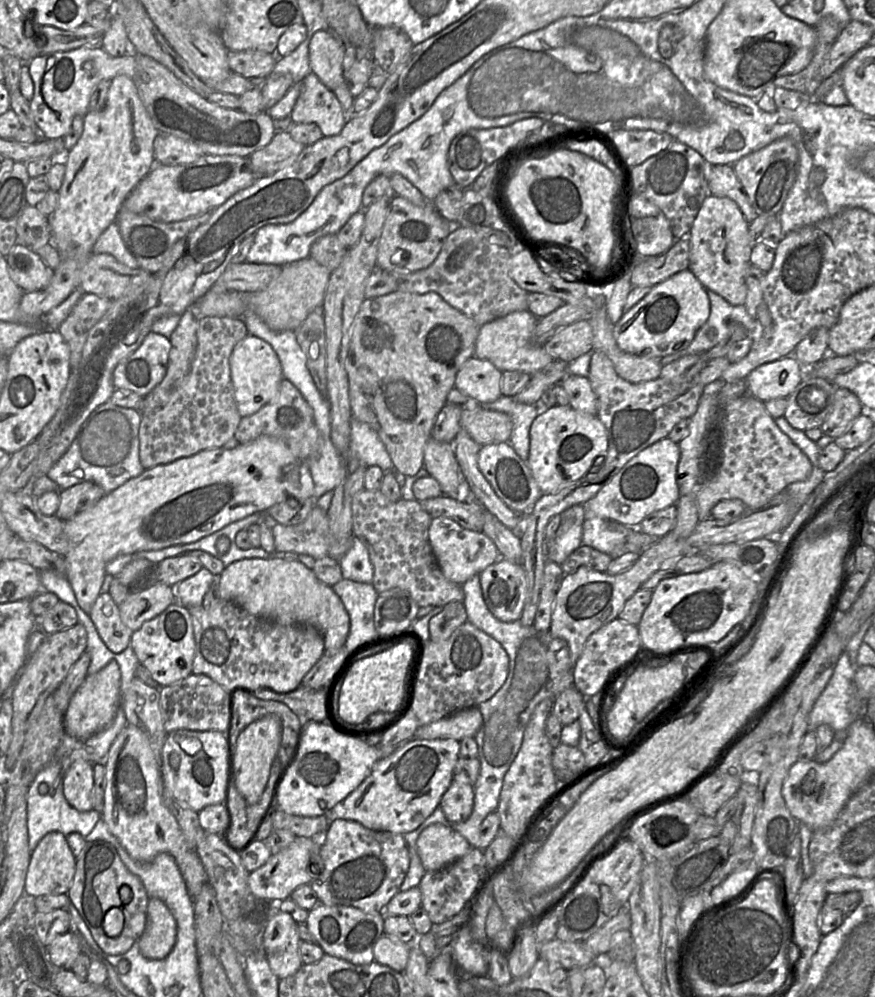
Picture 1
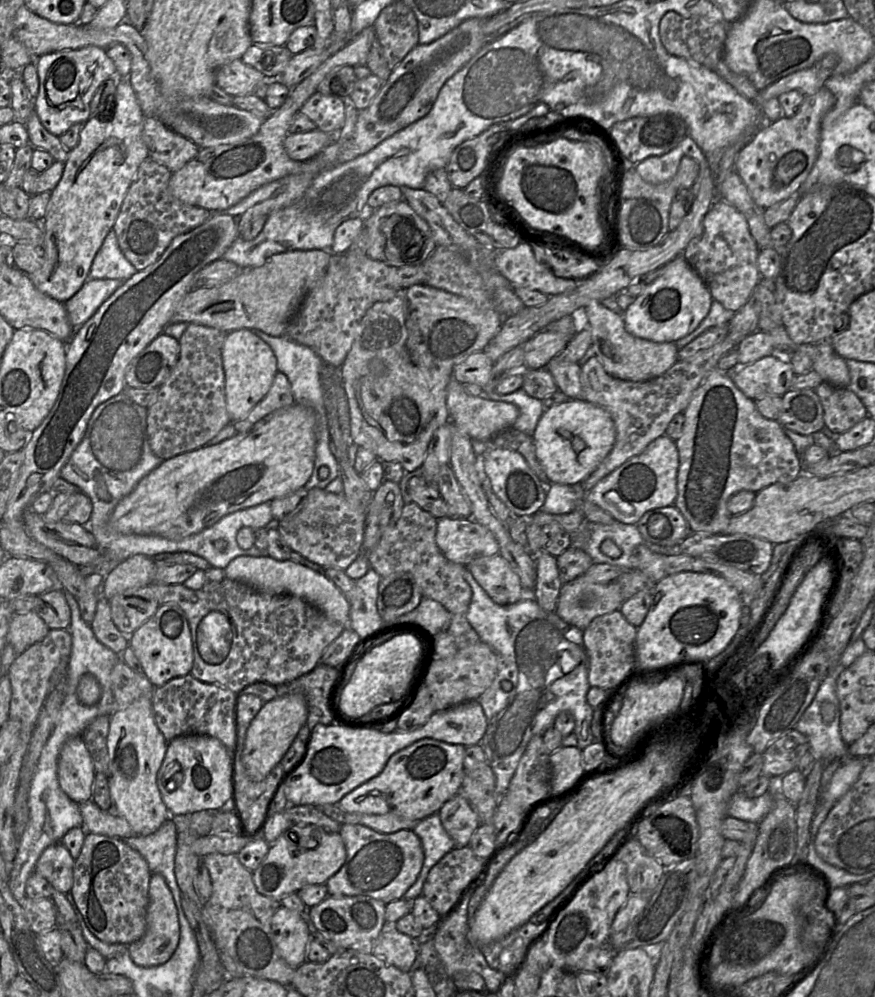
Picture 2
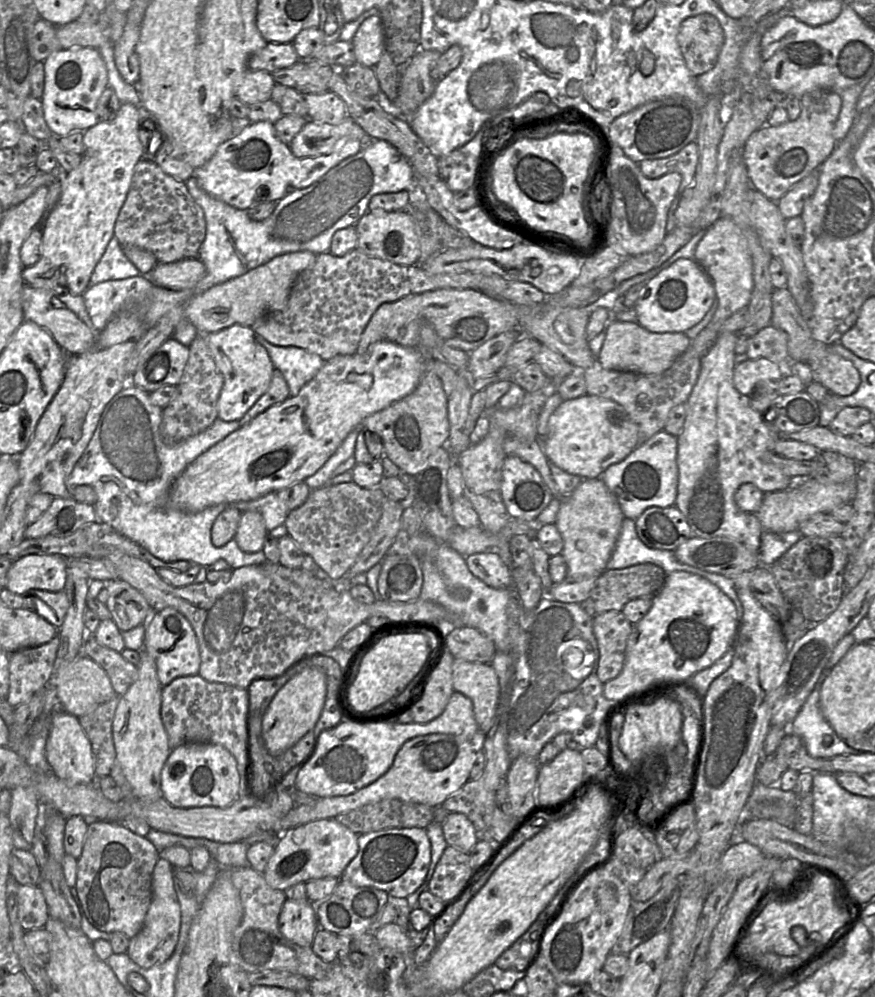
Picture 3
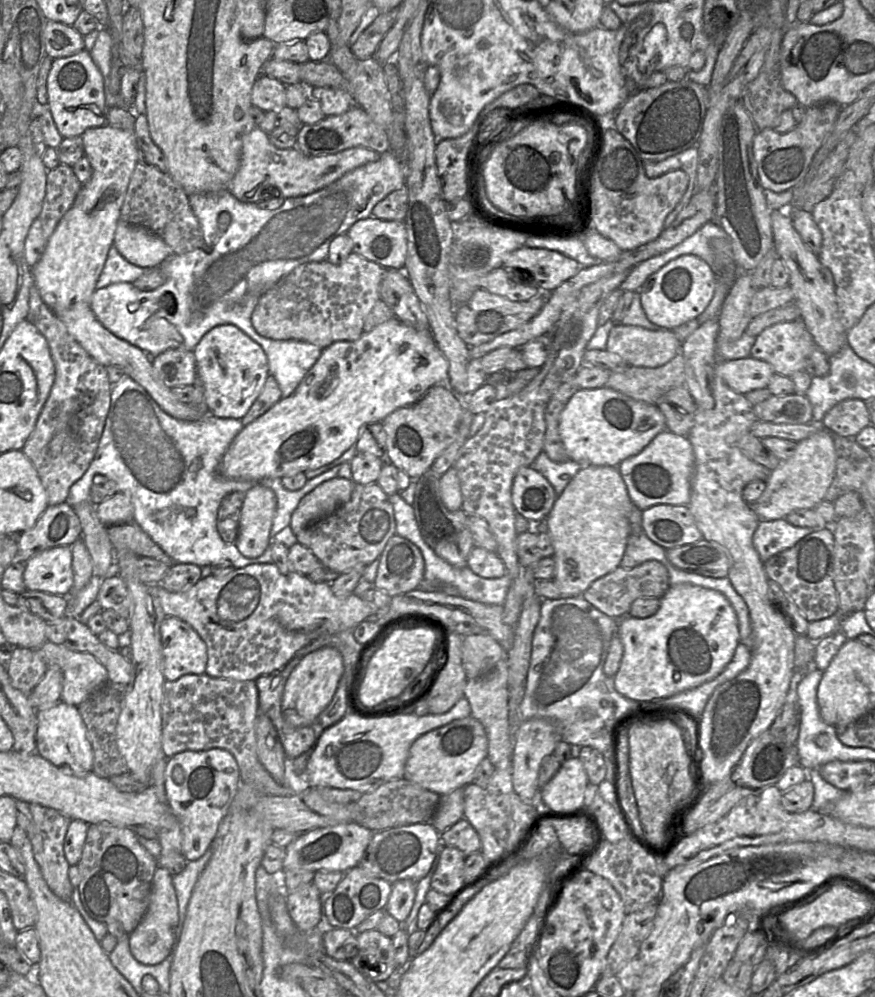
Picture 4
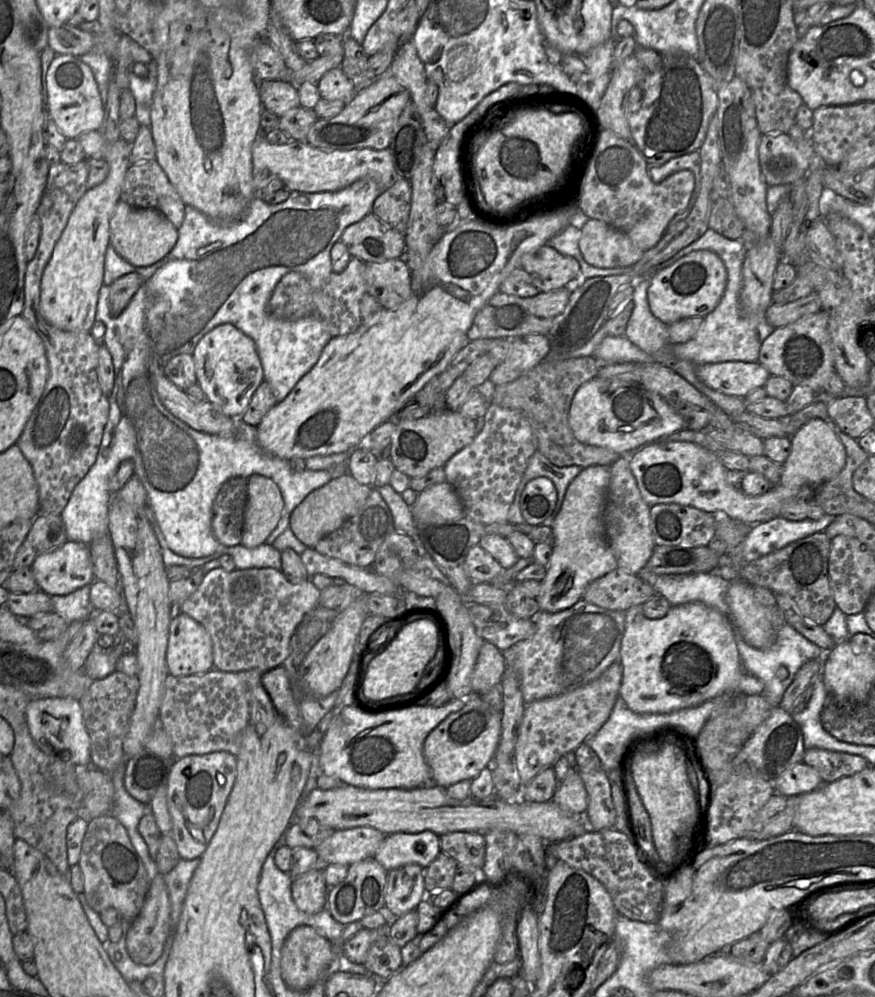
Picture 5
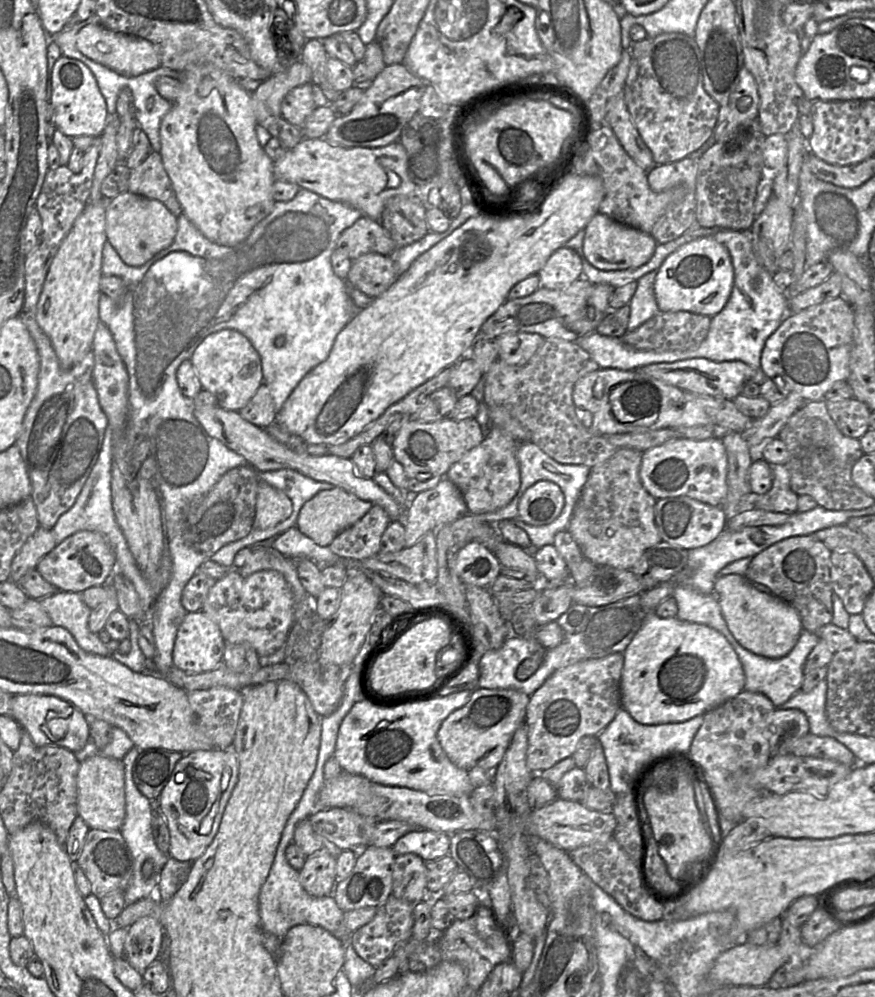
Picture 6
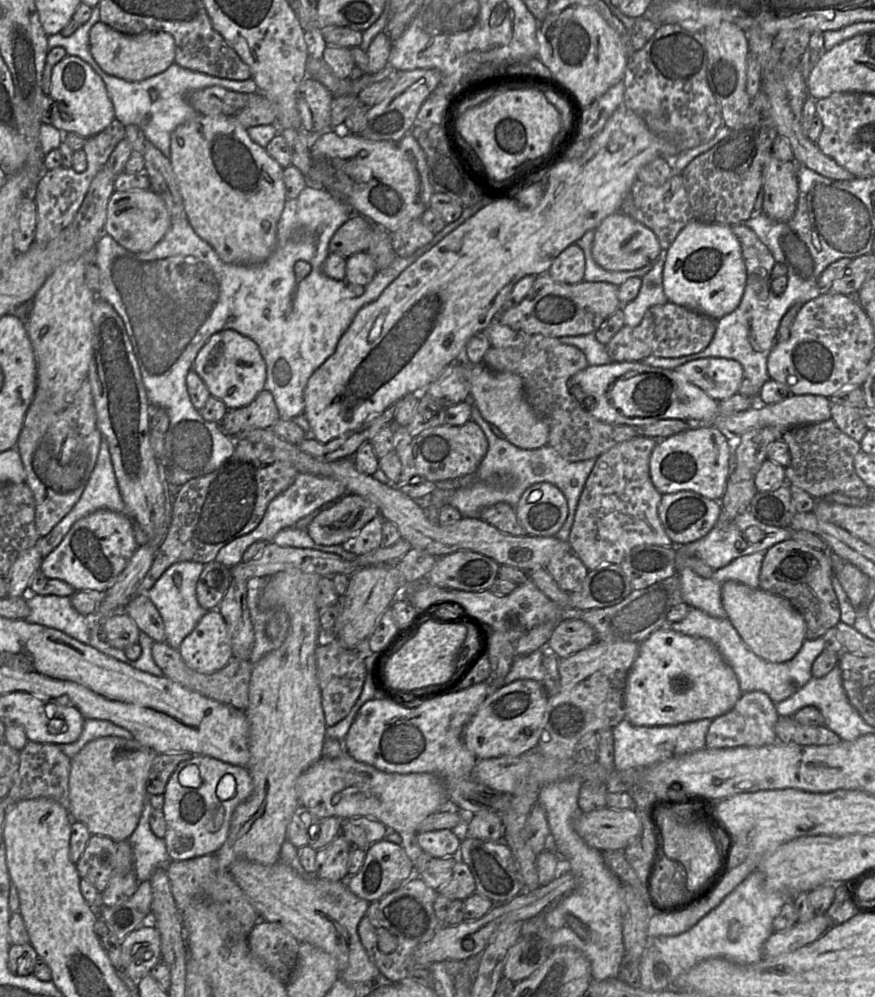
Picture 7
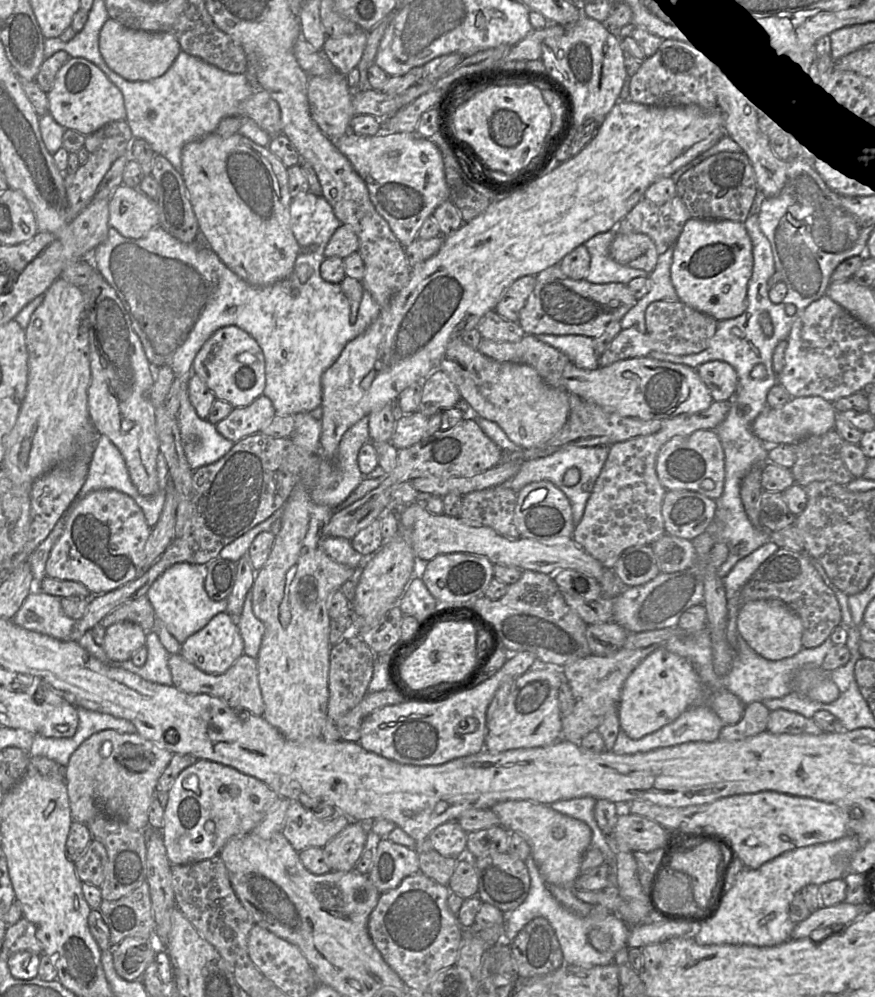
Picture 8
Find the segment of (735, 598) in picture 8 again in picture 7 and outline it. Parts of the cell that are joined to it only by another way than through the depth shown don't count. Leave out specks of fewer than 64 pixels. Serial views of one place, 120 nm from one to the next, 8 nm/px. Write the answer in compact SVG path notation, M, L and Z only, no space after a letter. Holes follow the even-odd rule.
M766 551L745 555L733 560L727 566L715 570L713 578L737 581L751 588L759 588L759 576Z

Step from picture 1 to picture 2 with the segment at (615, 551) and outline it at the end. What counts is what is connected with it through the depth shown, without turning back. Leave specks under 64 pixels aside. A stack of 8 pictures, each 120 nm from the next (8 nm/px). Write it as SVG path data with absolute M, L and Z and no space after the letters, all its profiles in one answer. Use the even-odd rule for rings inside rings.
M618 521L610 525L592 523L591 535L584 550L593 564L610 564L622 569L632 569L632 552L635 547L646 544L635 524ZM611 540L621 551L618 558L611 558L601 552L601 544Z

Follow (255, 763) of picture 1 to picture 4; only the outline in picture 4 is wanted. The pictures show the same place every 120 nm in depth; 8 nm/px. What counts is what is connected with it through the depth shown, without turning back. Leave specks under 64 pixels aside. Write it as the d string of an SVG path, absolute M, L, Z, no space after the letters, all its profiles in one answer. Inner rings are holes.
M325 646L304 656L285 684L281 705L285 720L295 727L311 726L331 702L343 673L343 657L336 648Z

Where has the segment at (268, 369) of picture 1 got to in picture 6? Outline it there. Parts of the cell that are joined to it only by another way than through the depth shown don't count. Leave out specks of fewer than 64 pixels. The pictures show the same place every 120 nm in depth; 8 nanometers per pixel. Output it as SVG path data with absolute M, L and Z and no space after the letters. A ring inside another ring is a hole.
M226 328L206 336L194 350L190 361L202 389L212 393L217 405L227 410L241 410L263 383L258 352L243 334L234 329Z

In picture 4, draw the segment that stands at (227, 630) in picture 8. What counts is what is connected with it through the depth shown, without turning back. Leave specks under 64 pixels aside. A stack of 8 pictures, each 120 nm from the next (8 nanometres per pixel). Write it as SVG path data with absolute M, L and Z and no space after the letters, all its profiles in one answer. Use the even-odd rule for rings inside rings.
M166 616L160 625L160 635L166 680L205 673L207 647L193 627L177 617Z

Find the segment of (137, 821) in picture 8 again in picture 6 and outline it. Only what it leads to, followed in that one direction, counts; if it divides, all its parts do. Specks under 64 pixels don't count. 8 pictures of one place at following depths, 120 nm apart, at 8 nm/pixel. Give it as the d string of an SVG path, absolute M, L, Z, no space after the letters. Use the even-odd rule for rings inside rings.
M97 754L80 763L77 774L77 810L90 829L121 830L126 816L125 771L122 760Z

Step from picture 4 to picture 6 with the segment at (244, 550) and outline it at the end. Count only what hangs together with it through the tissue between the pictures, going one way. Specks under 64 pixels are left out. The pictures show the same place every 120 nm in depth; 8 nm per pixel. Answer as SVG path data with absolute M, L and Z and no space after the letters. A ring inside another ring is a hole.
M260 481L257 492L254 529L267 529L286 520L292 513L292 502L281 490Z

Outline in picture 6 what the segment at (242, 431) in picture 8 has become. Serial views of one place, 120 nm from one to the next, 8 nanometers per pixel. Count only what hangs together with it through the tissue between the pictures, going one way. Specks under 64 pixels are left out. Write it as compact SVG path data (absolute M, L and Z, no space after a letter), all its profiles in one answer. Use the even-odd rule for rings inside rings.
M261 383L249 402L238 412L245 420L258 427L265 428L273 424L276 411L266 384Z

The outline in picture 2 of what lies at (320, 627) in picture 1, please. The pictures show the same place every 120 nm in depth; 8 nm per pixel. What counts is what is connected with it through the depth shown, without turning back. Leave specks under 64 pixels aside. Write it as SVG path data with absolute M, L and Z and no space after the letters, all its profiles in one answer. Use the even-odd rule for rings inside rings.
M267 554L260 557L238 556L224 569L225 578L249 585L268 595L293 595L313 605L328 618L347 627L350 621L350 604L338 587L325 576L292 560L279 561Z

